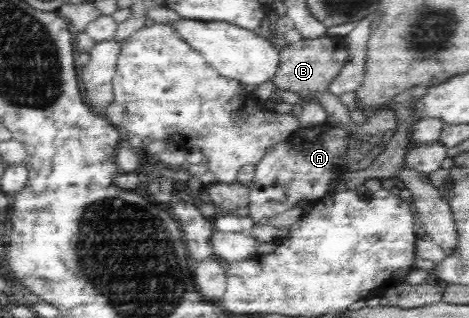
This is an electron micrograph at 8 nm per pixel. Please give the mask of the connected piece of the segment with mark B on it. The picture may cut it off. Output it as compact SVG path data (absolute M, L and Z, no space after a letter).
M325 34L319 38L303 39L280 49L281 64L273 78L273 84L279 90L291 90L300 96L325 92L327 85L343 70L345 64L351 62L351 51L347 47L345 37L330 37Z

